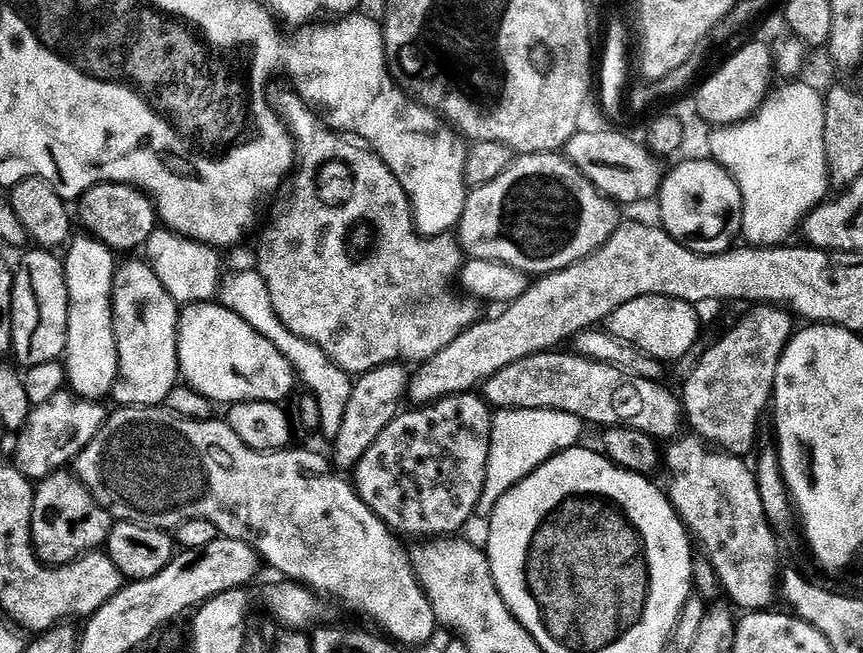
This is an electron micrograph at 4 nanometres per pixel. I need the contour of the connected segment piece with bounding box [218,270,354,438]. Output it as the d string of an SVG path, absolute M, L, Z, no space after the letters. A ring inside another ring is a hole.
M259 271L232 272L229 276L227 273L220 285L218 300L225 308L238 314L238 318L250 322L250 326L254 326L254 330L258 330L262 338L278 346L282 356L295 370L299 383L303 387L305 384L313 392L309 393L314 397L320 415L319 431L325 432L328 438L334 438L338 434L338 428L342 426L342 417L346 415L346 402L350 402L353 377L341 370L317 344L294 334L285 326L282 318L278 318L278 310L274 310L274 302L270 302L270 288Z

